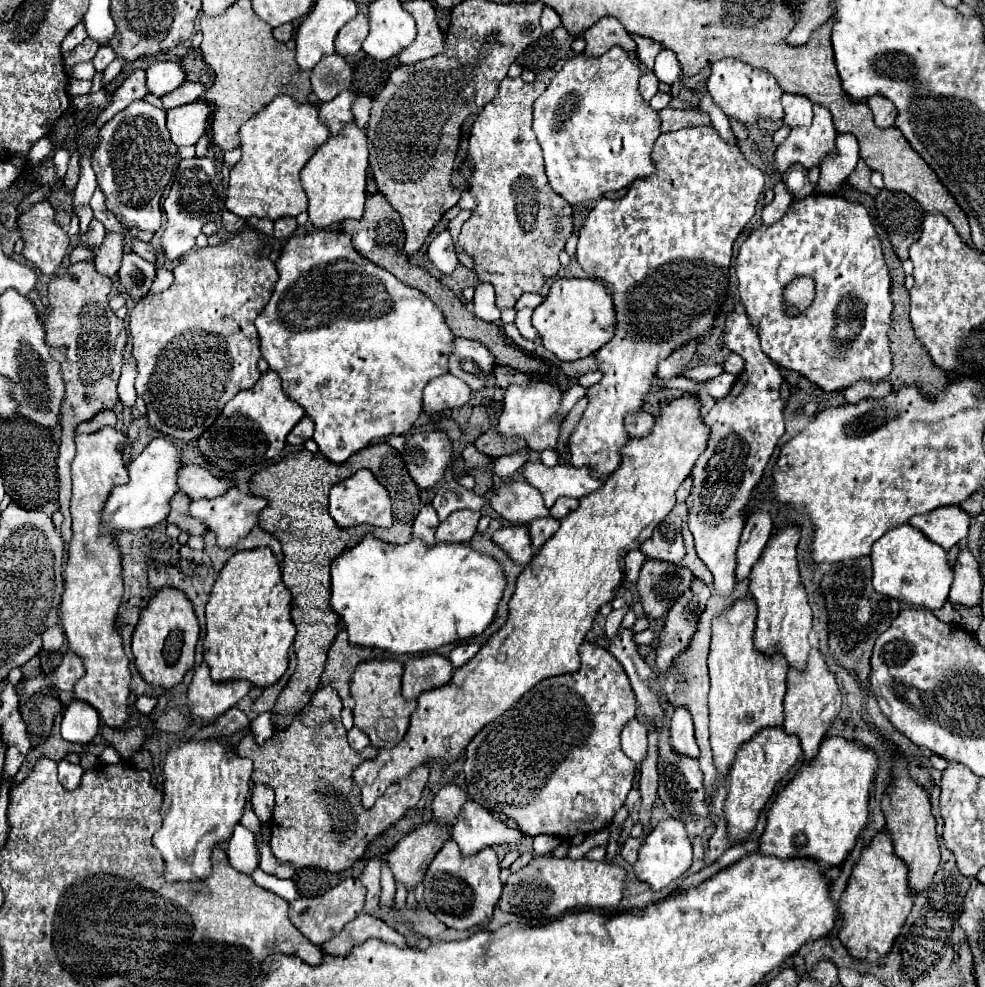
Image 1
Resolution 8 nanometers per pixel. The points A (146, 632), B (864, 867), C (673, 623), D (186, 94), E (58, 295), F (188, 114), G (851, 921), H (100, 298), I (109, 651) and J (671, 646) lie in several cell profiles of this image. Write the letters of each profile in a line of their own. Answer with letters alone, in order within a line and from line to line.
A
B G
C J
D
E H
F
I

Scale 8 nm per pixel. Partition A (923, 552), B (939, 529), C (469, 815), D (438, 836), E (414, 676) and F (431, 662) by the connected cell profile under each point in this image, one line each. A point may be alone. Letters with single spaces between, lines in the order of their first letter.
A
B
C
D
E F

